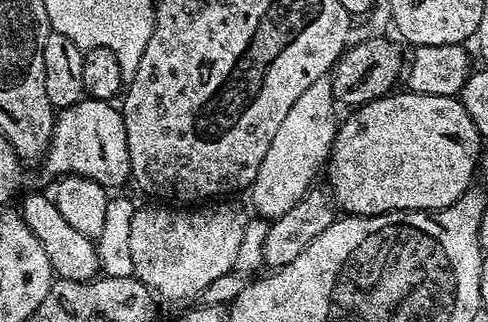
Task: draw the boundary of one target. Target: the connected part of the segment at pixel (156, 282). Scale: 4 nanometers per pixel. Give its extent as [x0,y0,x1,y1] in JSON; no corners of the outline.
[130,204,249,302]

